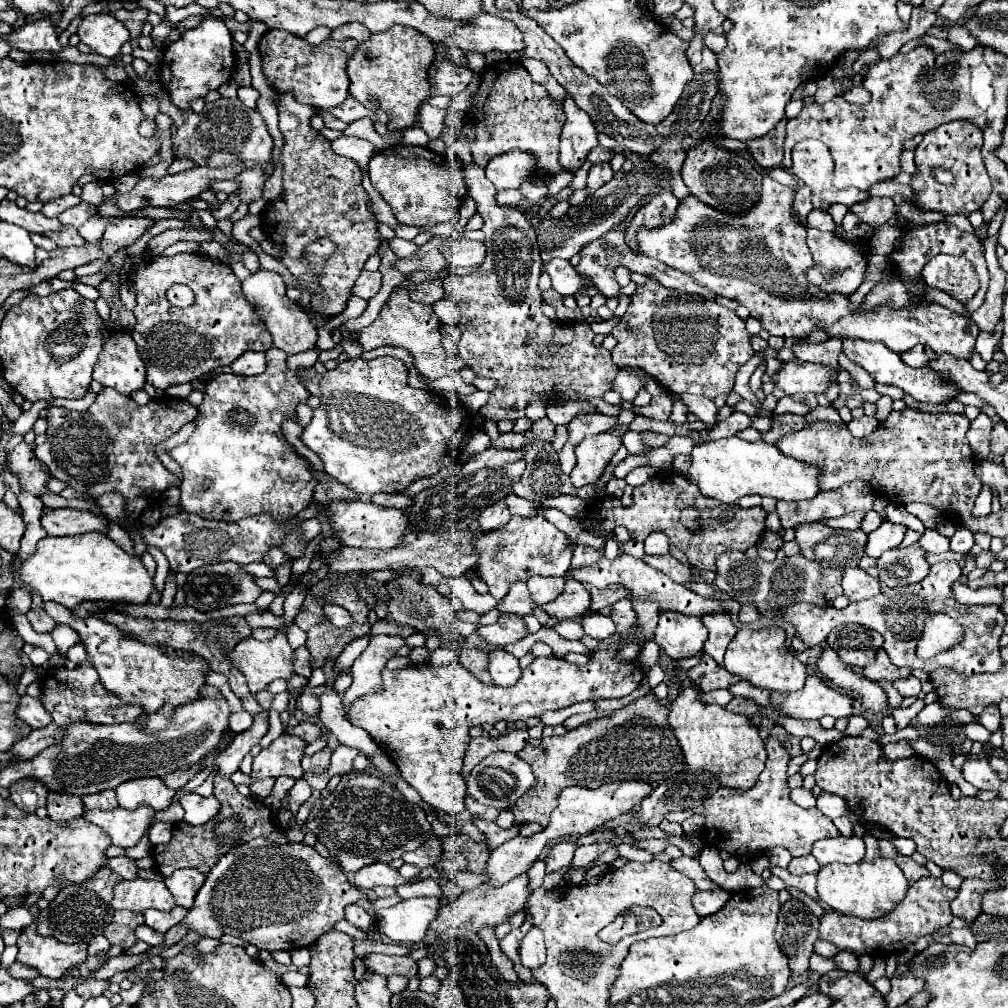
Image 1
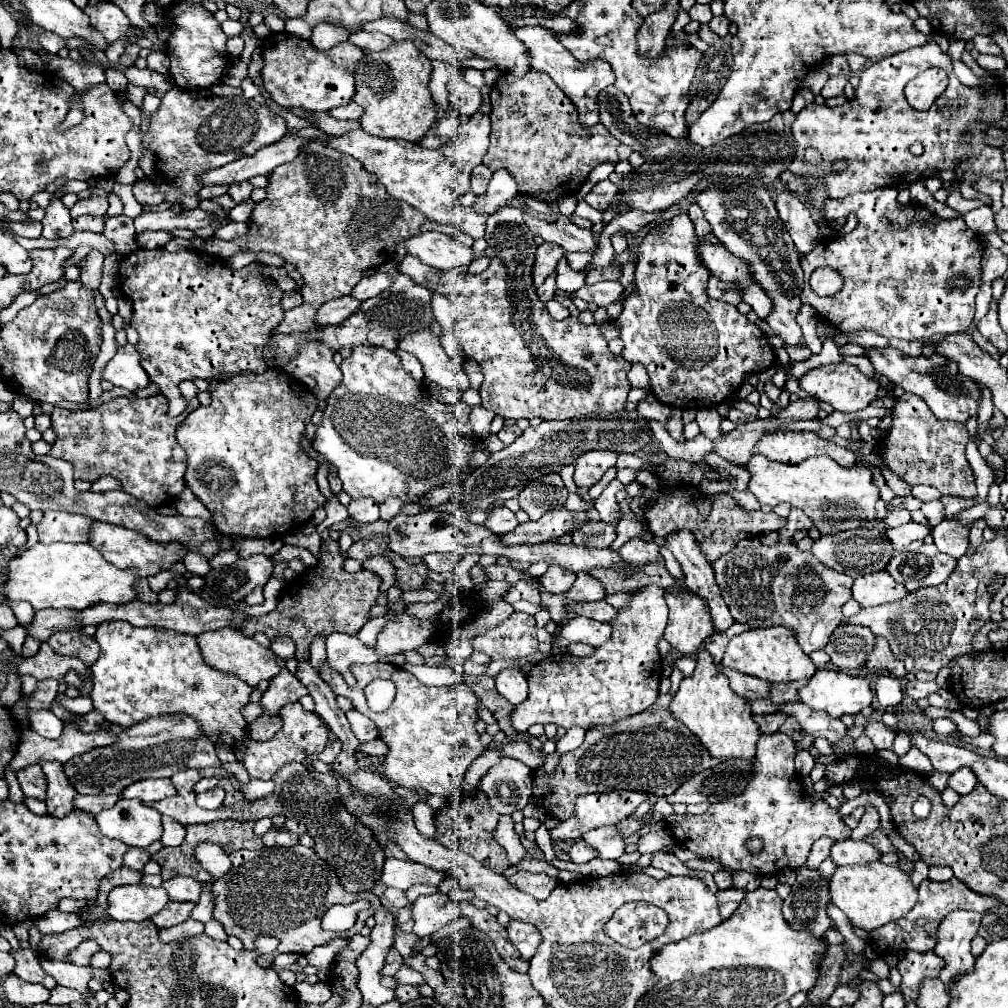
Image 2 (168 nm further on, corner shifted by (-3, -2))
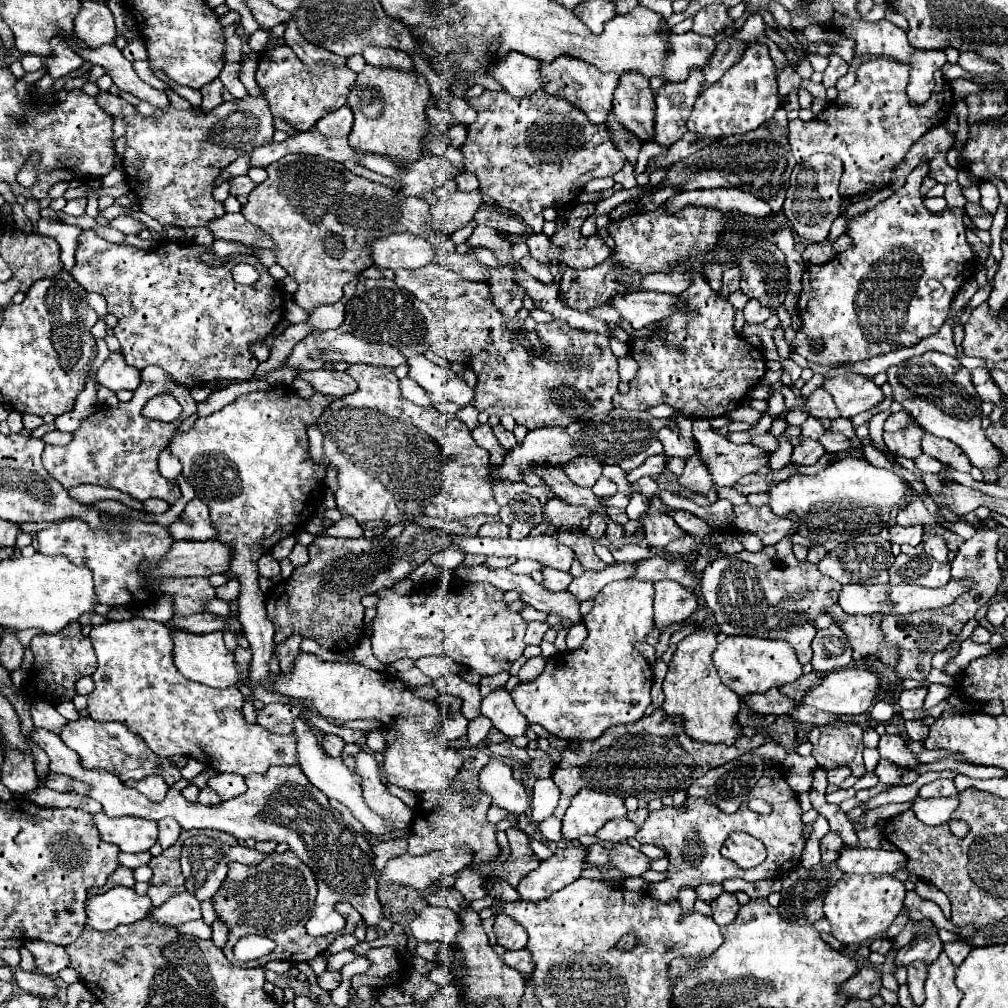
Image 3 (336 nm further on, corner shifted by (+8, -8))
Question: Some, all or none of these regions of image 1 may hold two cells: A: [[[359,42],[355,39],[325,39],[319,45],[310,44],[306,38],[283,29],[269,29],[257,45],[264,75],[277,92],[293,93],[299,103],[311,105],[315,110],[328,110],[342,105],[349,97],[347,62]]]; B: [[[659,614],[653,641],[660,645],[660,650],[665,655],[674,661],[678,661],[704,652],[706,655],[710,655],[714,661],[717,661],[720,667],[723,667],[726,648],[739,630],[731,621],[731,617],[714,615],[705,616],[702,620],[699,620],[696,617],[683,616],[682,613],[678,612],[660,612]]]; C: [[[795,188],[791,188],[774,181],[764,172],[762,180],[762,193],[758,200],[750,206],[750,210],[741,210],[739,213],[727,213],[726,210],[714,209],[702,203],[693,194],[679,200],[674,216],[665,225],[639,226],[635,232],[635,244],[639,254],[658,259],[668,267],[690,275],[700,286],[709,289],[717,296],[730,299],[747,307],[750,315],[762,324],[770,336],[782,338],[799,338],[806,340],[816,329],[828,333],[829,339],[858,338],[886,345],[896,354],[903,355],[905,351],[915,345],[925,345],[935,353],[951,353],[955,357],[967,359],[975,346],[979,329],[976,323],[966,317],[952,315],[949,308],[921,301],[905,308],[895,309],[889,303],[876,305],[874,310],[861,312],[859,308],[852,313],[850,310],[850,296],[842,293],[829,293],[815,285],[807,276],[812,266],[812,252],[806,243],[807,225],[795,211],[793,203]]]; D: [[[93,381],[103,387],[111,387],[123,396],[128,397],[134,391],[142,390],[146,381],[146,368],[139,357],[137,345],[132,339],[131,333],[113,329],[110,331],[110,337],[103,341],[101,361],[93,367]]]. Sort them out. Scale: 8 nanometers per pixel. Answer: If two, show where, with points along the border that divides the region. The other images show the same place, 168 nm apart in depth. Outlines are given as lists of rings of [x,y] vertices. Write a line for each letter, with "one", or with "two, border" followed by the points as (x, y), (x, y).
A: one
B: two, border (702, 620), (707, 630), (707, 636), (702, 646), (703, 651)
C: one
D: one

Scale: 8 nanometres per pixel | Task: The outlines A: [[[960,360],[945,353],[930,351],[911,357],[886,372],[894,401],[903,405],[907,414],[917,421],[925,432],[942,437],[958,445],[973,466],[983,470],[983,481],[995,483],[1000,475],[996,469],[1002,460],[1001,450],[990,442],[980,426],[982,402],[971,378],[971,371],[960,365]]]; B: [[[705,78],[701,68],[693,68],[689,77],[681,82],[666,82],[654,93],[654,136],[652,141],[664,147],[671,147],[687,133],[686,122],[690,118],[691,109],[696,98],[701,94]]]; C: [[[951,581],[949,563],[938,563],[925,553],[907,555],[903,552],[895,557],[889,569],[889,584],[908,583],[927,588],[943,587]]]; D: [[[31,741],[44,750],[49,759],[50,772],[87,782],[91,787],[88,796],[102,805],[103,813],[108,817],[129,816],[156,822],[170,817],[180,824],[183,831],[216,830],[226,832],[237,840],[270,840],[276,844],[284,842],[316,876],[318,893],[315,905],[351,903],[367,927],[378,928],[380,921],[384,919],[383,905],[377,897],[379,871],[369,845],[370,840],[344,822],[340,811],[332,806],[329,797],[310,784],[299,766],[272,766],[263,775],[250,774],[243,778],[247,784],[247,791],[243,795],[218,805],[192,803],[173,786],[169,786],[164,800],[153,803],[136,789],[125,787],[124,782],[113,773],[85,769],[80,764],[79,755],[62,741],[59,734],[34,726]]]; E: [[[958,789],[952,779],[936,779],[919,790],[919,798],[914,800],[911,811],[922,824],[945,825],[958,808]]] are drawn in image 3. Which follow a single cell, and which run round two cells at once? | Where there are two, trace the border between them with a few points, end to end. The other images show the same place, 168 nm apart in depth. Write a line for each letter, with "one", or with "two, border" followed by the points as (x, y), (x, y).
A: one
B: one
C: one
D: one
E: two, border (956, 797), (937, 796), (919, 798)

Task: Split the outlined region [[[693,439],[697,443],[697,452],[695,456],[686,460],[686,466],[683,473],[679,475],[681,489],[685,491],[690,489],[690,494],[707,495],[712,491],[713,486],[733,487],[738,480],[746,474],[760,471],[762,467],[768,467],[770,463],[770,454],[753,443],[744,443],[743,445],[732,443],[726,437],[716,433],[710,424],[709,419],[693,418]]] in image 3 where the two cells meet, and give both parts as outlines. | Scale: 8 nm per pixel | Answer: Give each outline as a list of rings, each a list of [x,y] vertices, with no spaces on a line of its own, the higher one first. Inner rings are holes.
[[[693,418],[693,430],[693,439],[697,443],[697,453],[702,458],[703,464],[706,464],[707,468],[710,469],[713,486],[733,487],[746,474],[755,473],[760,471],[762,467],[769,466],[769,452],[753,443],[744,443],[743,445],[732,443],[714,431],[709,419]]]
[[[695,452],[695,456],[686,460],[686,466],[683,473],[679,475],[679,483],[681,489],[685,491],[690,489],[690,494],[707,495],[713,488],[713,481],[711,478],[710,469],[706,464],[703,464],[699,453]]]

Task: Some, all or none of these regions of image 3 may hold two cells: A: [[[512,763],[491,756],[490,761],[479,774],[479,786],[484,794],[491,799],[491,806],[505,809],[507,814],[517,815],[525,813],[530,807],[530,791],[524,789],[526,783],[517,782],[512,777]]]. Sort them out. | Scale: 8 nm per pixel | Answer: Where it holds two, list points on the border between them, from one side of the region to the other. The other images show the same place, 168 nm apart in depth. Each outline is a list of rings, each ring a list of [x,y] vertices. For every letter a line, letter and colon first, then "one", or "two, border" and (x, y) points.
A: one

